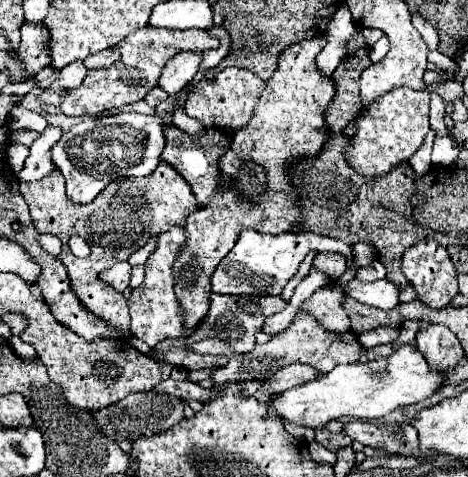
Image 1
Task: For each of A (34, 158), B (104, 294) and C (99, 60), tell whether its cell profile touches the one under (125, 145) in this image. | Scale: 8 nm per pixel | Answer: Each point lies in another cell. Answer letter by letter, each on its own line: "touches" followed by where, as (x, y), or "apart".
A: touches (51, 151)
B: touches (104, 188)
C: apart

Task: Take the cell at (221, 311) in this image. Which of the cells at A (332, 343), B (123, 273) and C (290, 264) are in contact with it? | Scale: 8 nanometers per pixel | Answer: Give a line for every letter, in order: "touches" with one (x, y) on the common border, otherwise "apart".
A: touches (245, 352)
B: apart
C: touches (245, 294)

